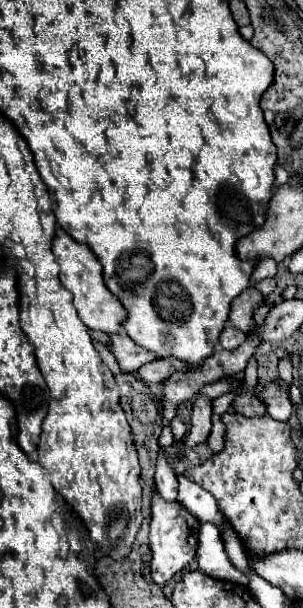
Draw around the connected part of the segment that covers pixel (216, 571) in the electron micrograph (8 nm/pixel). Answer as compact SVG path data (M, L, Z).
M201 524L199 528L199 546L197 546L197 562L199 570L209 574L211 578L219 580L229 580L235 584L245 584L247 586L247 576L241 574L227 558L225 546L219 534L219 528L215 524Z

